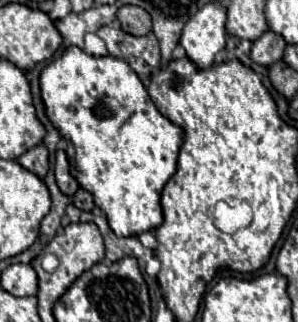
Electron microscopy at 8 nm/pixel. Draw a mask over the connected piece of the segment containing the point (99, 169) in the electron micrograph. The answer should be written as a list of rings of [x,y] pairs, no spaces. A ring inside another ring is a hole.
[[[67,47],[61,57],[51,61],[41,73],[41,97],[47,107],[47,117],[59,129],[67,143],[67,159],[73,177],[83,189],[95,197],[95,205],[107,215],[109,227],[117,237],[131,237],[145,231],[155,231],[163,223],[161,213],[161,189],[173,177],[177,167],[177,155],[183,143],[183,129],[163,117],[147,95],[143,83],[135,71],[117,57],[91,57],[79,47]],[[97,103],[113,107],[109,119],[97,119],[93,111]]]

